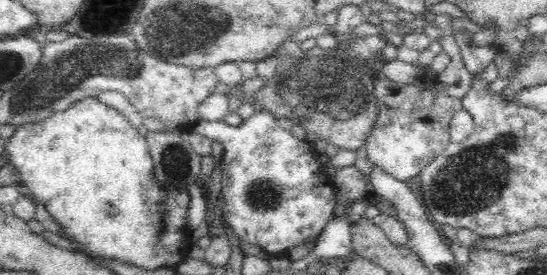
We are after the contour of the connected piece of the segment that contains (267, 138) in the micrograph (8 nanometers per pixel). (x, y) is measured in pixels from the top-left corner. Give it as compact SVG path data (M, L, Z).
M261 108L239 125L229 125L224 121L209 122L199 119L190 129L219 141L223 145L221 160L222 196L225 200L224 217L235 231L241 243L261 247L271 256L287 253L289 249L301 245L305 240L321 235L325 223L335 216L335 192L333 180L317 159L313 139L299 140L278 123L278 117L270 110Z

